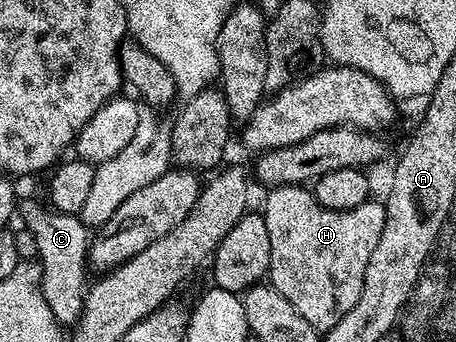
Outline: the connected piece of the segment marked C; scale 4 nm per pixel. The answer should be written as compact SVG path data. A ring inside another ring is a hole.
M22 198L17 211L24 219L25 228L35 239L37 261L41 265L41 288L47 305L55 313L55 321L62 325L76 324L85 307L85 293L89 288L85 277L91 242L88 227L80 216L63 214L47 207L45 209L33 199Z

